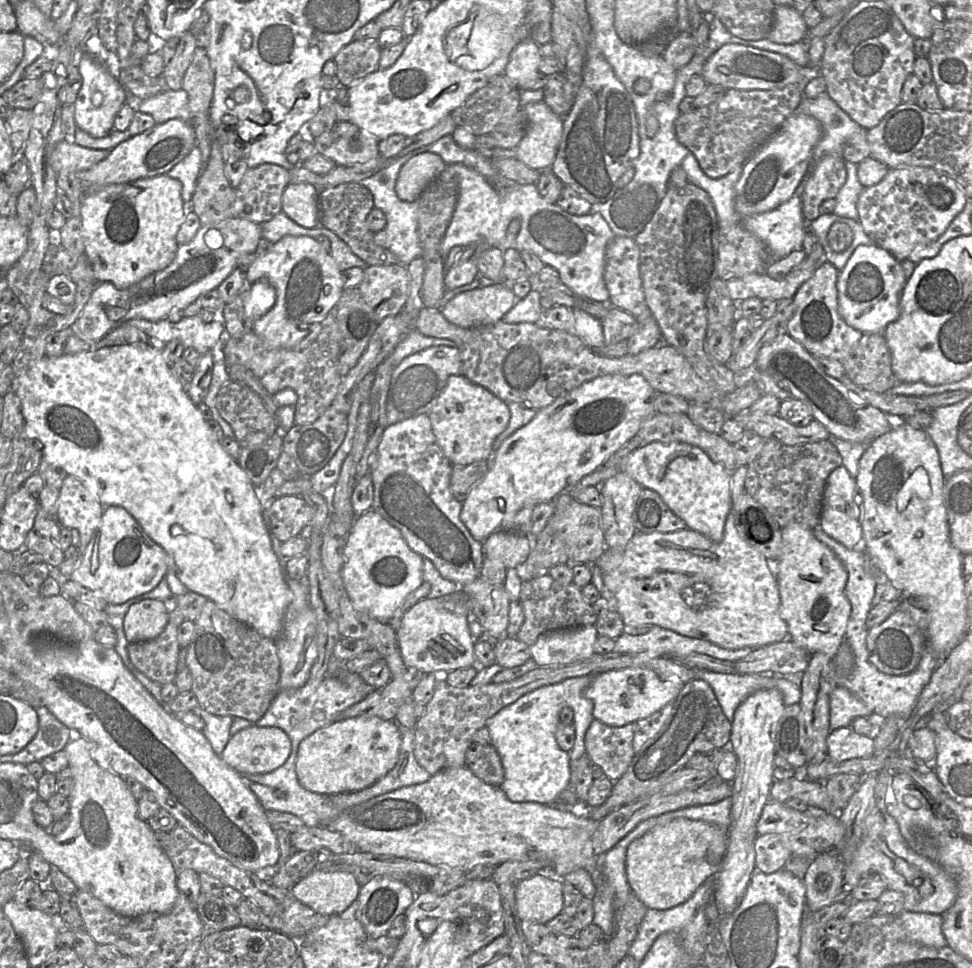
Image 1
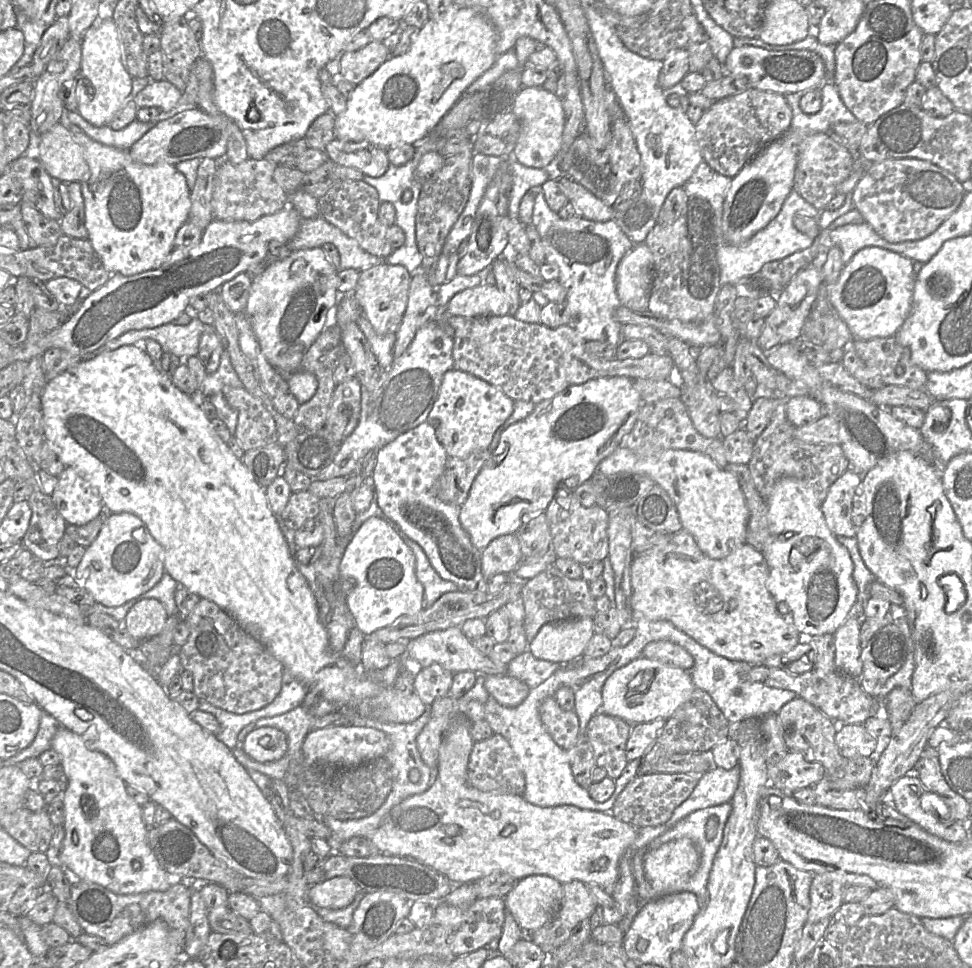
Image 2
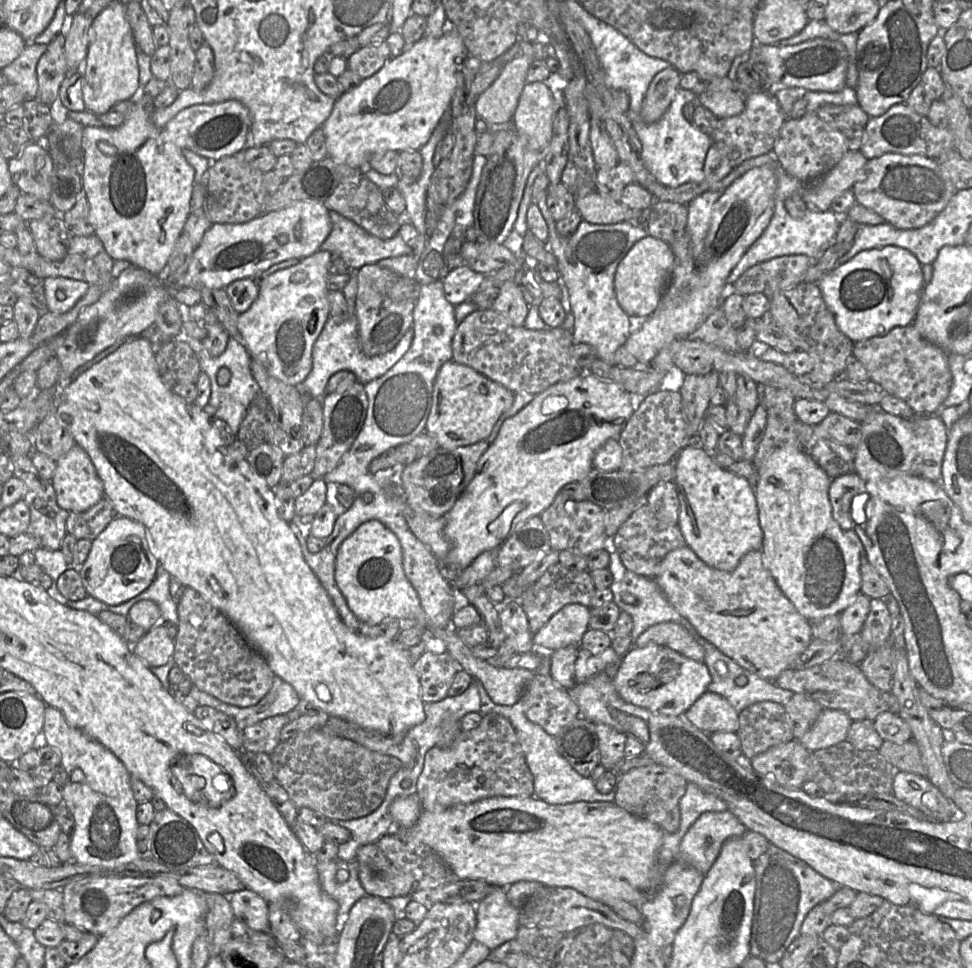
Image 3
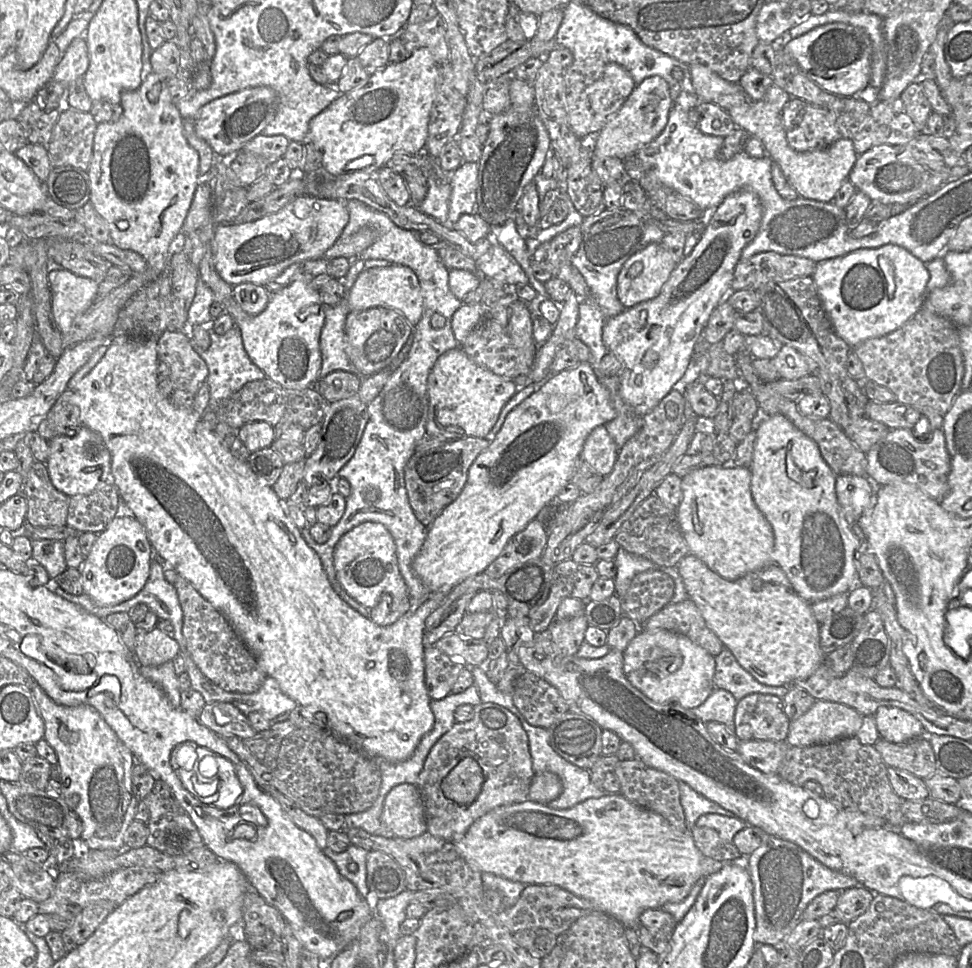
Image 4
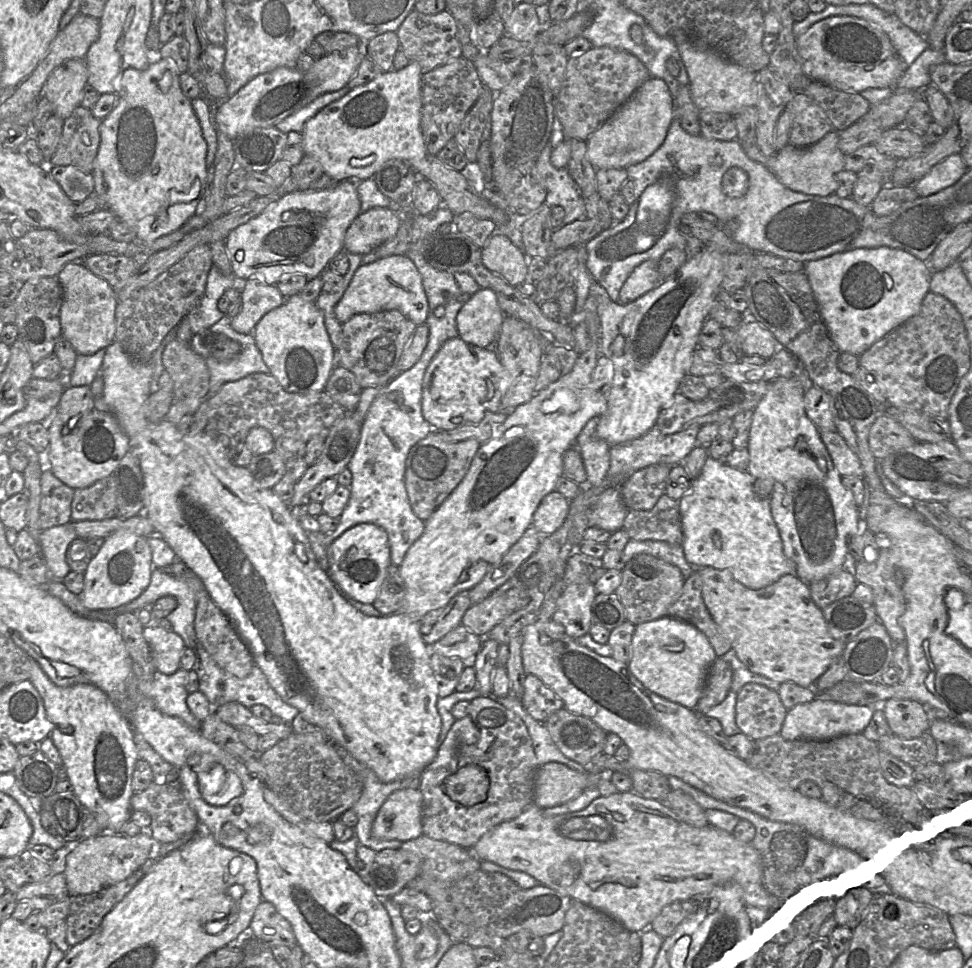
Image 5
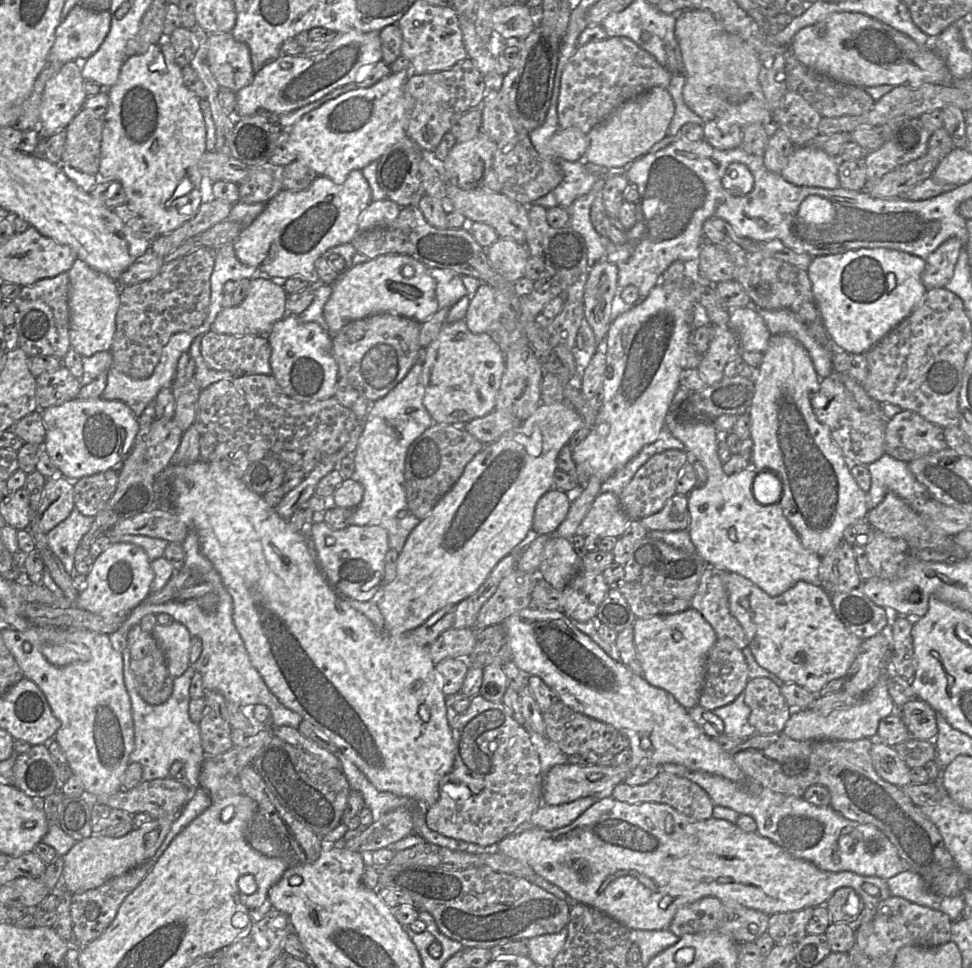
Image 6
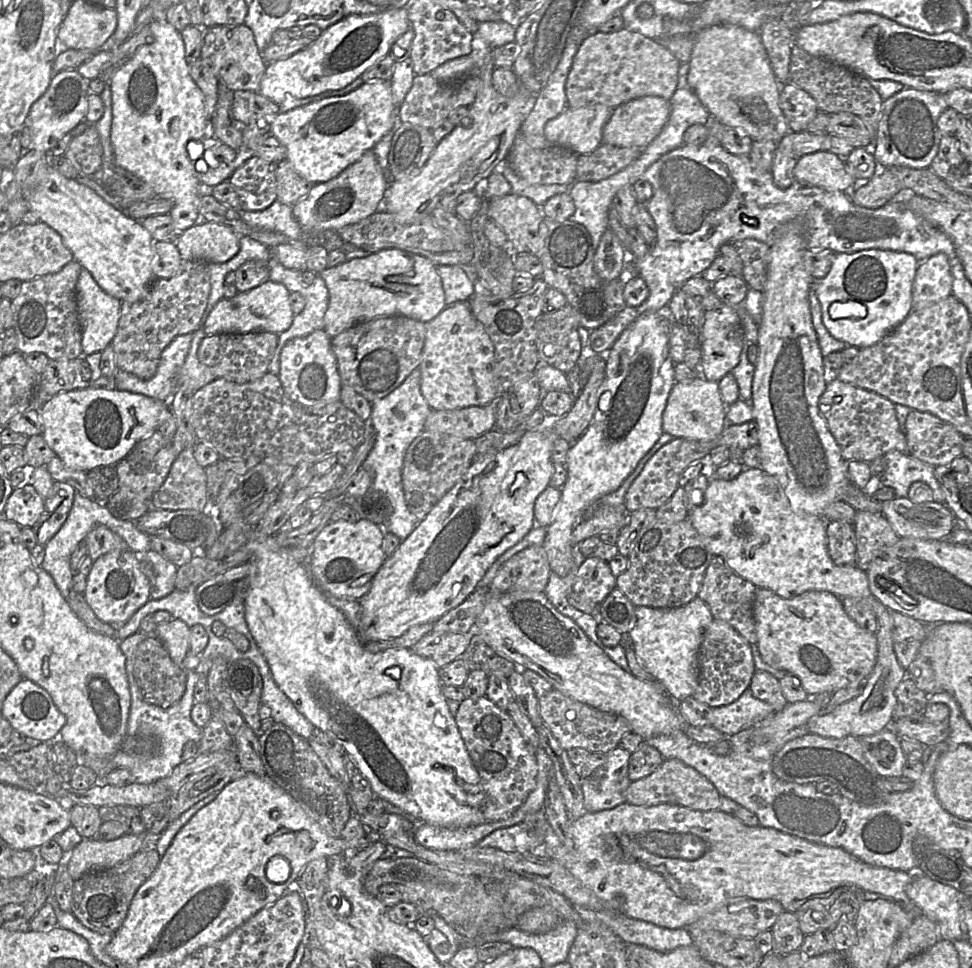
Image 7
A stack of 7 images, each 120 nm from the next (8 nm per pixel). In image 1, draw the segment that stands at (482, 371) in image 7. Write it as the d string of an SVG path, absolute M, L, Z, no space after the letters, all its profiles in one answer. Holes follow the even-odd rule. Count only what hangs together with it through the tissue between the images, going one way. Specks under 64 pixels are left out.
M451 375L428 412L437 443L452 465L469 465L491 458L492 445L506 428L511 413L505 401L464 375Z

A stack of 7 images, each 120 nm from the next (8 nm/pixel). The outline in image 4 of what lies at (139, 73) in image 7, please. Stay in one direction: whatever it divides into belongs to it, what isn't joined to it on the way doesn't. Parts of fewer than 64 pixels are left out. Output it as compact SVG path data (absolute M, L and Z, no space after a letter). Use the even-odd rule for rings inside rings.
M152 71L149 75L147 75L146 80L142 82L138 89L123 92L120 103L123 108L123 113L120 118L115 122L99 123L96 127L92 158L87 169L90 181L89 202L93 205L99 215L107 222L110 233L110 242L112 244L121 249L137 252L147 261L149 268L151 268L153 272L162 274L167 268L167 263L170 255L172 254L172 249L178 244L176 241L180 237L182 226L199 183L199 154L197 150L189 144L184 134L184 120L177 105L171 100L167 87L167 80L161 78L155 72Z

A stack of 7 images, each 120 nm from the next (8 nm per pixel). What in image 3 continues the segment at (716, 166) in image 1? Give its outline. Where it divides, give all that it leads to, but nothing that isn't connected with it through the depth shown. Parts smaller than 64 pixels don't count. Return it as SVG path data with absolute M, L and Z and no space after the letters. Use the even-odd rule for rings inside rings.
M768 91L755 92L744 97L745 109L736 116L721 118L710 138L714 143L723 142L732 148L730 158L733 168L747 159L771 153L780 129L787 119L775 95Z

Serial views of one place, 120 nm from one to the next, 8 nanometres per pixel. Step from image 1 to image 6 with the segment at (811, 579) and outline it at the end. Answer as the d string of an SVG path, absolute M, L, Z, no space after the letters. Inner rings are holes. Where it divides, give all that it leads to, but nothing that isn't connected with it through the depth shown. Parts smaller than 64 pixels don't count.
M786 334L771 335L762 361L754 371L755 392L748 414L751 420L750 438L753 441L750 467L759 473L772 472L779 478L782 493L778 502L785 517L803 546L822 557L843 539L848 525L865 522L869 510L867 493L862 491L851 475L851 464L832 439L828 427L820 423L814 413L820 380L808 351L799 341Z

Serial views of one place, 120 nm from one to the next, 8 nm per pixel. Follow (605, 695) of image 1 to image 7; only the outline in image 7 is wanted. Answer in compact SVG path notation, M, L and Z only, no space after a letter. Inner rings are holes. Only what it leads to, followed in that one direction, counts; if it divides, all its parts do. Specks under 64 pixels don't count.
M699 597L677 608L635 607L636 624L628 640L641 665L660 683L674 702L693 696L698 684L698 652L704 633L713 621L707 604Z

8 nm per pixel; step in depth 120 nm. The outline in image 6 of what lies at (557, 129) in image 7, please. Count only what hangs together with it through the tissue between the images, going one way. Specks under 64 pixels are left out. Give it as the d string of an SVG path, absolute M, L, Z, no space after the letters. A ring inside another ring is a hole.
M577 128L558 129L550 140L557 156L569 162L584 160L588 148L587 134Z

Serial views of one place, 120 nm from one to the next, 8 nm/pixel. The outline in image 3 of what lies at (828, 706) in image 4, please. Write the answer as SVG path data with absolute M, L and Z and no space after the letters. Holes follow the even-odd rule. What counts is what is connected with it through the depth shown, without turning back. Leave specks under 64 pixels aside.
M823 708L799 742L810 752L836 745L846 740L852 722L843 711Z

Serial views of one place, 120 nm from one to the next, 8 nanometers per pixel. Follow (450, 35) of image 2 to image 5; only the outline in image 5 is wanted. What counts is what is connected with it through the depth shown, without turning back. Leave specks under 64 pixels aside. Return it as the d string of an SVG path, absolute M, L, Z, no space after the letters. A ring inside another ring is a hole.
M410 61L410 63L401 70L395 71L391 70L389 72L382 72L371 82L358 86L352 90L350 90L346 95L341 97L340 99L328 104L323 109L321 109L317 114L313 117L309 118L303 128L302 137L303 137L303 146L305 154L308 154L315 158L322 166L323 172L327 174L331 179L336 182L342 180L352 180L352 181L361 181L368 178L374 177L375 173L378 169L388 160L390 159L400 159L408 162L411 166L411 162L419 162L427 158L429 155L424 143L424 137L420 127L421 121L421 108L422 108L422 100L421 100L421 77L423 72L418 62Z

